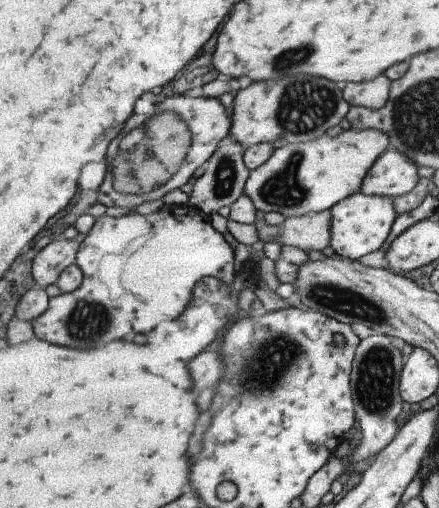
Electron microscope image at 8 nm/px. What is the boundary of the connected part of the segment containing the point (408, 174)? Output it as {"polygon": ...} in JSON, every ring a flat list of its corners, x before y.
{"polygon":[[388,150,379,156,361,182,361,192,394,200,409,194,417,185,419,174,415,162,399,150]]}

